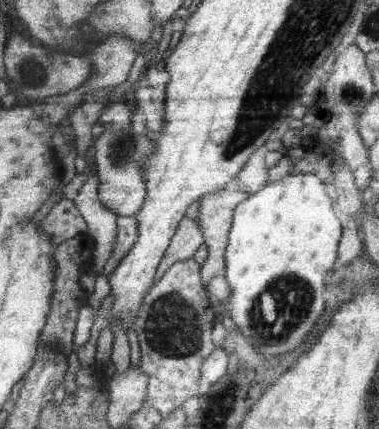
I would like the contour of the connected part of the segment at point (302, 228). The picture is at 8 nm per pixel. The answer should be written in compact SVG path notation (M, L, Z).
M311 173L287 174L250 194L236 206L234 225L227 249L227 272L231 298L221 309L236 321L246 341L264 357L276 359L304 343L318 317L324 313L324 285L335 269L337 247L343 232L332 207L333 193Z

